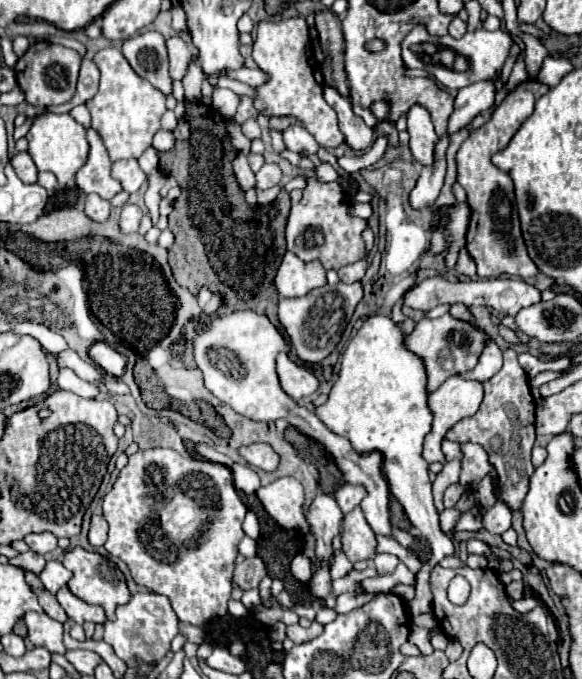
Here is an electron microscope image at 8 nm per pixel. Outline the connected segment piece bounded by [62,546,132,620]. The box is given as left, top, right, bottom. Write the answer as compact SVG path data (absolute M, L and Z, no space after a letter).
M76 546L76 548L72 548L64 554L62 564L72 572L72 578L68 580L70 592L74 596L78 596L80 600L84 600L86 604L102 606L104 612L106 612L106 620L114 620L114 608L130 602L132 594L126 586L126 578L110 558L104 558L98 552L90 552L90 550Z

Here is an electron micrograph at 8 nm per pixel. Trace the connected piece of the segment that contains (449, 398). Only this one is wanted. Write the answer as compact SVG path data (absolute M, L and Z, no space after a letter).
M458 376L448 378L436 392L428 396L430 412L434 412L434 424L424 440L422 458L432 464L446 464L444 452L440 450L440 442L450 426L454 426L460 418L472 416L482 402L482 384L474 380L462 380Z

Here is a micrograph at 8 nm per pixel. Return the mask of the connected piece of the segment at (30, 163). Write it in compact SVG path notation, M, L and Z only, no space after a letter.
M20 152L16 154L10 164L14 166L18 178L24 182L24 184L36 184L38 182L38 168L34 164L34 160L30 158L28 152Z

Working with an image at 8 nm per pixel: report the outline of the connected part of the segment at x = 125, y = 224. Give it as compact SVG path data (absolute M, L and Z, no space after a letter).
M126 204L120 214L120 228L122 232L136 232L142 218L142 210L136 204Z

